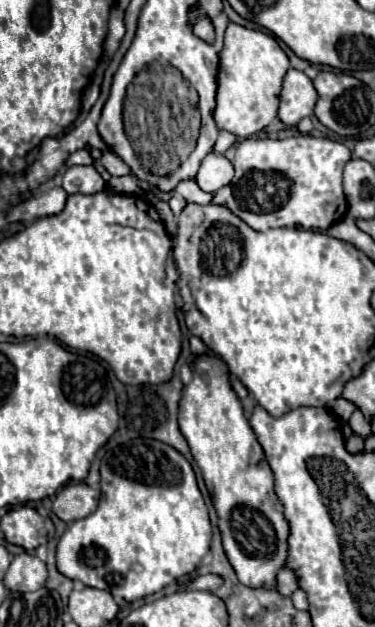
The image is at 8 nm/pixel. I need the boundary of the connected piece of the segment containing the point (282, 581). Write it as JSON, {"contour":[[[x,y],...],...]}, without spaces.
{"contour":[[[281,568],[279,574],[277,574],[277,592],[281,596],[291,596],[299,588],[295,582],[297,582],[295,574],[291,570],[287,570],[287,568]]]}

